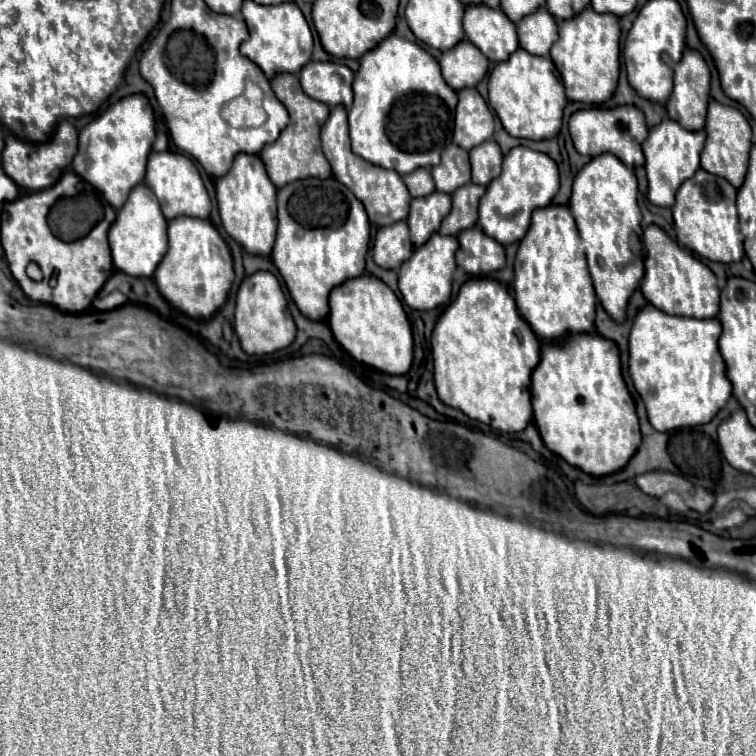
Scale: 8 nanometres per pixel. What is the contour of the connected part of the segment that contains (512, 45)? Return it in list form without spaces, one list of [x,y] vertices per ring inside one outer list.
[[[469,4],[463,16],[463,28],[469,38],[489,60],[501,62],[519,48],[515,24],[501,8]]]

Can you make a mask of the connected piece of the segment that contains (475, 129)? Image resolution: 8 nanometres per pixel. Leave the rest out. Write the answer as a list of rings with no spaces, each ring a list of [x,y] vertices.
[[[475,88],[459,90],[459,104],[455,112],[455,132],[453,142],[471,150],[479,142],[493,136],[493,114],[489,112],[485,100]]]

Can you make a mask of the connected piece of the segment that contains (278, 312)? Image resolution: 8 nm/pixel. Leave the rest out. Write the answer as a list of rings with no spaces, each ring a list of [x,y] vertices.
[[[259,270],[241,282],[235,308],[235,332],[241,340],[241,348],[247,354],[271,354],[287,348],[293,342],[295,322],[287,308],[287,298],[281,290],[281,284],[271,272]]]

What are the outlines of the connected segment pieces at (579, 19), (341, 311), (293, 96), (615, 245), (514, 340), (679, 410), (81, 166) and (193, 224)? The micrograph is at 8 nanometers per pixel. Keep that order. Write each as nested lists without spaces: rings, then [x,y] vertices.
[[[587,6],[569,20],[559,22],[559,38],[551,46],[551,60],[561,72],[569,100],[585,104],[601,104],[611,98],[619,80],[619,38],[621,26],[615,14],[599,14]]]
[[[361,274],[335,286],[329,296],[329,328],[335,340],[357,360],[387,374],[407,374],[413,360],[413,334],[395,292],[377,276]]]
[[[287,72],[277,74],[271,80],[271,88],[277,94],[277,98],[287,106],[289,116],[291,116],[289,126],[279,134],[279,138],[275,142],[267,144],[259,154],[261,160],[267,166],[267,174],[269,174],[271,182],[277,188],[281,188],[287,182],[293,182],[293,180],[299,180],[299,178],[309,178],[309,176],[329,178],[331,176],[331,166],[329,166],[329,162],[327,162],[327,158],[321,150],[321,138],[319,138],[319,130],[321,130],[323,122],[327,120],[329,106],[319,102],[319,100],[309,98],[303,92],[297,74],[287,74]]]
[[[601,154],[587,162],[573,182],[569,208],[575,216],[579,236],[585,244],[589,272],[597,298],[617,322],[625,318],[627,300],[643,278],[645,248],[641,240],[641,210],[637,204],[637,178],[613,154]]]
[[[471,278],[467,280],[455,302],[447,306],[443,316],[437,320],[433,336],[433,364],[435,364],[435,386],[439,398],[453,408],[459,408],[469,418],[489,424],[501,432],[521,432],[531,420],[531,372],[539,364],[539,350],[541,342],[527,326],[527,322],[519,316],[515,298],[511,290],[491,278]]]
[[[647,304],[633,318],[633,328],[629,334],[629,374],[633,378],[635,390],[641,394],[649,422],[659,432],[669,432],[685,426],[707,424],[731,398],[733,386],[727,378],[727,364],[719,352],[717,340],[721,336],[721,322],[717,318],[685,318],[669,316],[663,310]]]
[[[131,94],[109,106],[99,118],[89,122],[78,136],[78,151],[71,168],[83,180],[103,192],[107,202],[119,210],[133,186],[143,182],[147,158],[156,137],[153,108],[145,94]]]
[[[177,216],[169,220],[169,250],[155,270],[155,284],[163,298],[191,318],[211,318],[227,300],[233,284],[233,258],[217,232],[203,218]]]

